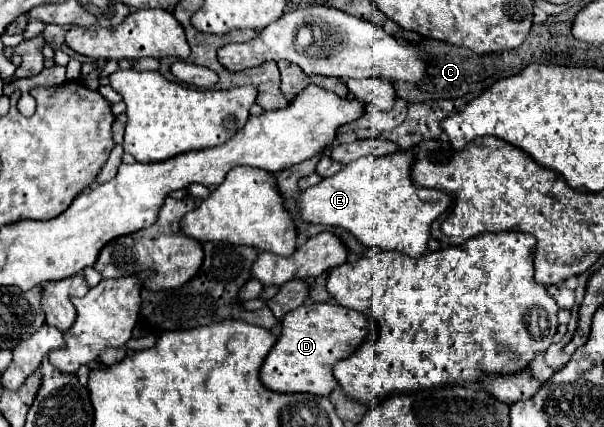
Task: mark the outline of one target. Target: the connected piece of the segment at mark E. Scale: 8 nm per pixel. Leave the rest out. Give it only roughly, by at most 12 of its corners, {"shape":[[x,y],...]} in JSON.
{"shape":[[412,152],[366,156],[304,190],[306,224],[412,258],[448,208]]}

